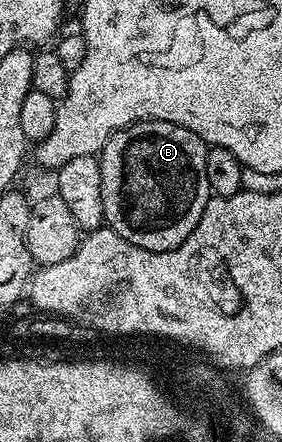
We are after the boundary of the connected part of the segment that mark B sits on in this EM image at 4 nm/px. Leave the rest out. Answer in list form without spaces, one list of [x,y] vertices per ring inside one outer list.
[[[138,121],[116,131],[104,143],[100,163],[100,195],[104,203],[104,221],[116,235],[148,251],[175,249],[200,223],[204,207],[212,196],[206,170],[207,144],[192,131],[171,121]]]

